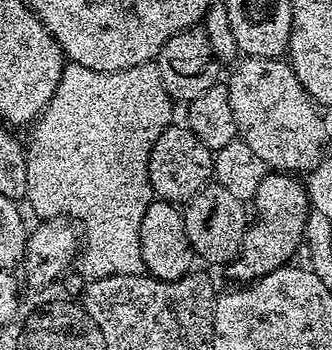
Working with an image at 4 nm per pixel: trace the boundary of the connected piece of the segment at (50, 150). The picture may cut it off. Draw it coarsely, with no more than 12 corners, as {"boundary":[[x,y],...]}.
{"boundary":[[66,63],[25,200],[81,223],[85,278],[142,271],[149,150],[175,104]]}

